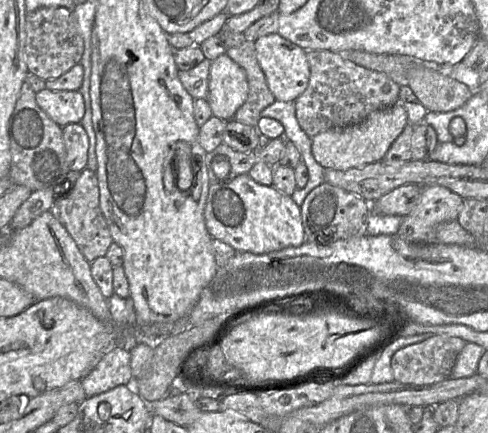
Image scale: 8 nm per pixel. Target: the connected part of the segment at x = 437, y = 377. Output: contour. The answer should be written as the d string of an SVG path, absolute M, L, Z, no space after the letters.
M435 334L419 343L405 346L392 356L394 380L402 384L431 385L451 377L457 357L467 342L459 337Z

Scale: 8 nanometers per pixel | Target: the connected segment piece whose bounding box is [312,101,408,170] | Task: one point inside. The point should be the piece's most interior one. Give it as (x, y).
(367, 142)

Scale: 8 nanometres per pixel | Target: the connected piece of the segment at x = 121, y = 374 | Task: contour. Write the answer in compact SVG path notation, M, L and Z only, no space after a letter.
M116 346L82 380L86 397L127 385L132 377L131 353L123 346Z

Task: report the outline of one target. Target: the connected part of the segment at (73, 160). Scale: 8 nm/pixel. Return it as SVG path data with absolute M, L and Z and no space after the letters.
M81 123L62 127L66 163L70 171L81 172L87 168L89 138Z

